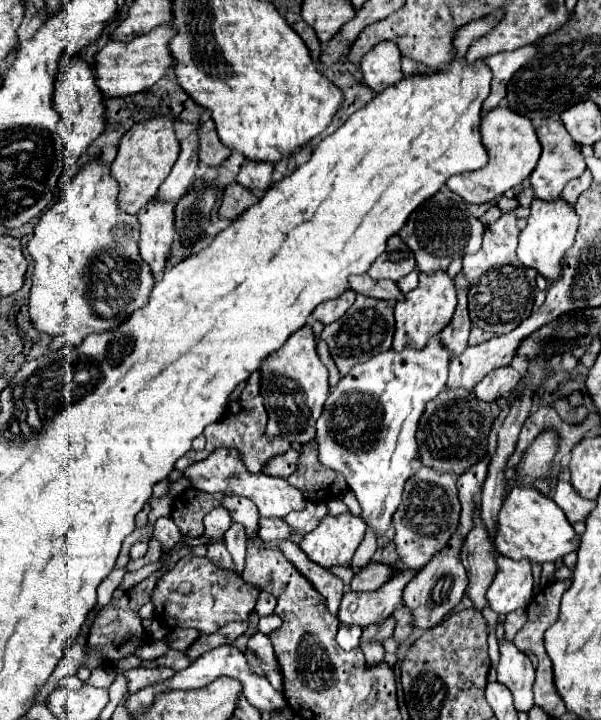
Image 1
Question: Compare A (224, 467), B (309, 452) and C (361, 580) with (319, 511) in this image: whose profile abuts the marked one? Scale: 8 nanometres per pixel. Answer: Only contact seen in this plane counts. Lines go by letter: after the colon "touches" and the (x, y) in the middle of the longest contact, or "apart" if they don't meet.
A: touches (296, 509)
B: touches (316, 501)
C: apart

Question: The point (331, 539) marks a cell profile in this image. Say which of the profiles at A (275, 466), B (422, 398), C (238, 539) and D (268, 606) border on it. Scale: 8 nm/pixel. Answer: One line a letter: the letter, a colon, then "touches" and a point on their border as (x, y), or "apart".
A: apart
B: touches (362, 521)
C: apart
D: apart

